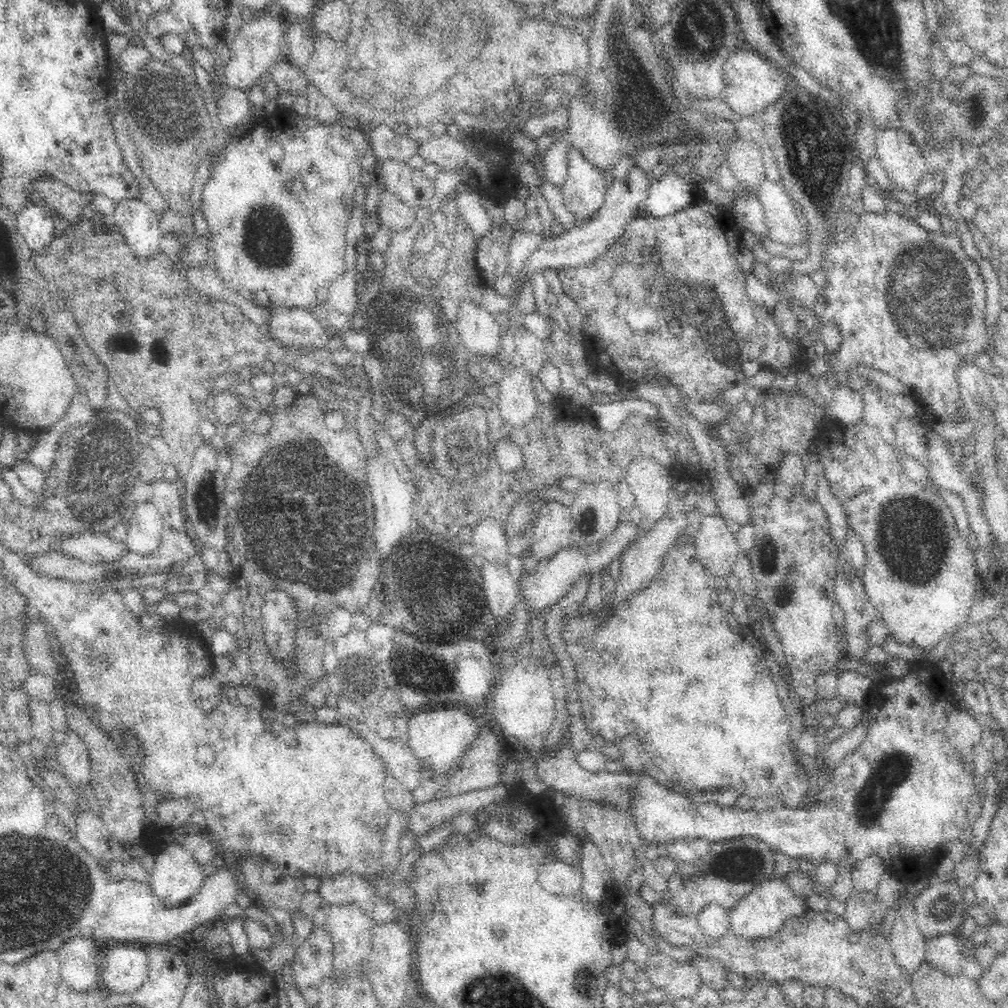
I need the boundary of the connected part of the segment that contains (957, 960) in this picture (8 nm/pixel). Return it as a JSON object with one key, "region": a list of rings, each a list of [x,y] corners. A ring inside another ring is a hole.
{"region":[[[958,932],[931,937],[926,940],[926,961],[939,968],[947,975],[961,972],[965,962],[966,951]]]}

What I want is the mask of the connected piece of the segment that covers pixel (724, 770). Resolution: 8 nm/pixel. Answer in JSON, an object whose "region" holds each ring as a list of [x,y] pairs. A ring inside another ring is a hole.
{"region":[[[687,531],[674,542],[662,558],[662,570],[654,582],[628,596],[628,618],[596,618],[588,615],[588,618],[563,618],[564,634],[562,640],[566,642],[566,650],[576,666],[578,686],[580,686],[580,702],[582,702],[582,716],[584,724],[588,728],[590,736],[602,737],[604,743],[618,744],[625,736],[636,735],[643,744],[644,750],[658,769],[670,780],[680,780],[690,784],[692,788],[717,788],[718,790],[734,788],[741,794],[746,794],[759,802],[765,796],[784,794],[784,800],[788,805],[799,806],[805,801],[804,796],[808,793],[809,786],[806,784],[806,774],[803,765],[795,758],[790,740],[790,720],[786,718],[784,710],[778,710],[780,698],[776,694],[776,686],[772,680],[772,672],[766,660],[766,653],[756,638],[753,624],[743,625],[738,623],[730,609],[718,604],[718,590],[714,588],[714,580],[710,578],[706,582],[706,574],[702,576],[702,570],[696,570],[694,562],[700,562],[696,558],[696,546],[694,546],[693,532]],[[672,586],[712,586],[712,590],[672,590]]]}

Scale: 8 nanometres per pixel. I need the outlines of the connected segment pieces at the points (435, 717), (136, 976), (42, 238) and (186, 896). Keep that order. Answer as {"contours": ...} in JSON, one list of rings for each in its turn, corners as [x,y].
{"contours":[[[[434,710],[414,714],[410,720],[410,748],[422,764],[428,764],[438,774],[454,772],[462,764],[465,752],[471,749],[471,744],[477,739],[478,726],[476,720],[464,710]]],[[[122,943],[114,948],[103,948],[100,956],[99,971],[101,976],[101,987],[106,988],[108,993],[132,994],[136,992],[144,979],[148,970],[148,957],[144,945],[136,943]]],[[[31,201],[24,202],[20,212],[17,213],[18,234],[26,242],[31,253],[44,250],[47,242],[55,239],[54,218],[48,210]]],[[[172,842],[160,848],[156,854],[153,854],[156,864],[154,864],[149,879],[152,891],[156,898],[166,907],[180,907],[187,903],[190,898],[193,898],[203,889],[206,880],[206,874],[203,871],[204,866],[196,862],[192,853],[184,848],[182,844]]]]}

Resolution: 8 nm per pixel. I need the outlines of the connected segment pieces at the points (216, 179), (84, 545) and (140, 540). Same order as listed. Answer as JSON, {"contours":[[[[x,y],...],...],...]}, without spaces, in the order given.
{"contours":[[[[277,109],[265,115],[263,121],[257,122],[243,137],[227,144],[210,172],[209,179],[202,192],[201,209],[207,222],[208,252],[212,256],[212,268],[225,286],[237,292],[241,298],[252,301],[259,307],[283,306],[284,308],[301,308],[312,310],[315,305],[328,300],[328,288],[335,278],[347,271],[345,251],[347,250],[347,224],[352,216],[354,206],[361,195],[361,175],[364,153],[370,148],[365,128],[351,123],[344,126],[340,122],[321,124],[311,114],[300,110]]],[[[86,532],[78,538],[71,538],[60,544],[61,552],[72,558],[79,558],[85,562],[110,562],[118,558],[116,544],[108,540],[104,534]]],[[[154,503],[133,504],[134,512],[128,525],[126,544],[138,554],[150,554],[150,546],[160,544],[160,516]]]]}

